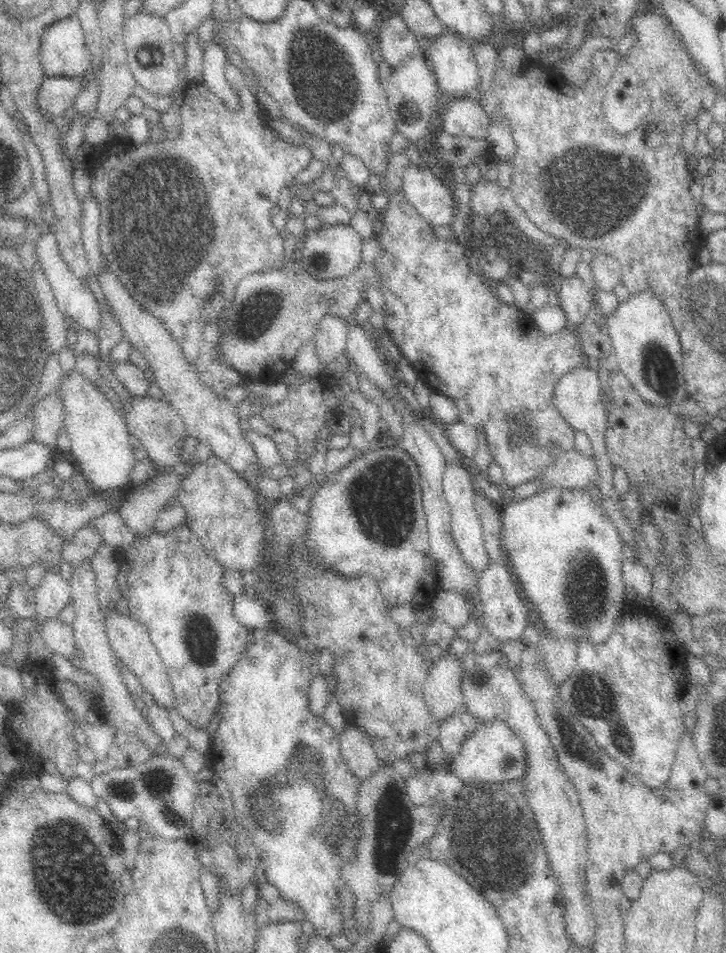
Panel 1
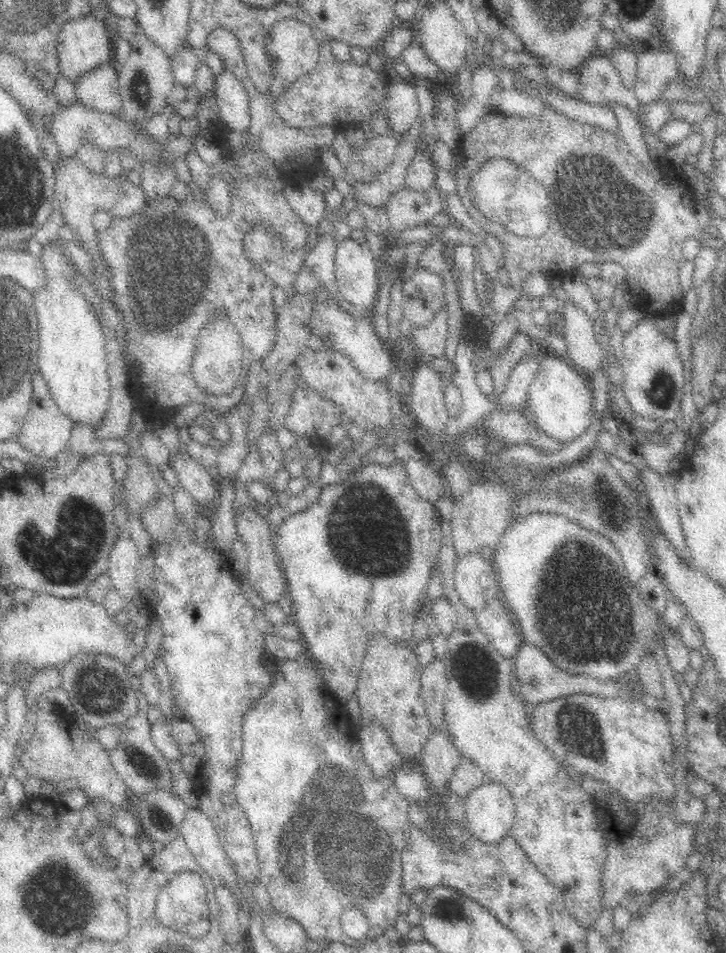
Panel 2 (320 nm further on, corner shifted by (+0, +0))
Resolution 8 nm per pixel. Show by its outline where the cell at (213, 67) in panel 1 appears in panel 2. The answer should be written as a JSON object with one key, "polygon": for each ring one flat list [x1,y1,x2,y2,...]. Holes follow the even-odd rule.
{"polygon":[[228,68,215,80,215,95,218,101,219,118,236,133,245,133,250,128,251,114,243,78]]}

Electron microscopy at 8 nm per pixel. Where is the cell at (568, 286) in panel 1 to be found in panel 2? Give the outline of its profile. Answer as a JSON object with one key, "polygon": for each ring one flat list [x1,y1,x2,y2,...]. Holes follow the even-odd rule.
{"polygon":[[574,302,561,307,564,324,562,337,566,341,568,351,567,363,571,364,577,373,589,376,605,362,605,357,601,353,597,324]]}

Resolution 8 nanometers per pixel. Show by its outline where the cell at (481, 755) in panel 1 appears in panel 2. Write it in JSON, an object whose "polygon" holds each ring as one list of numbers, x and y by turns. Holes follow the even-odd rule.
{"polygon":[[484,782,465,800,465,824,483,845,497,845,511,834,515,822,514,802,498,783]]}

